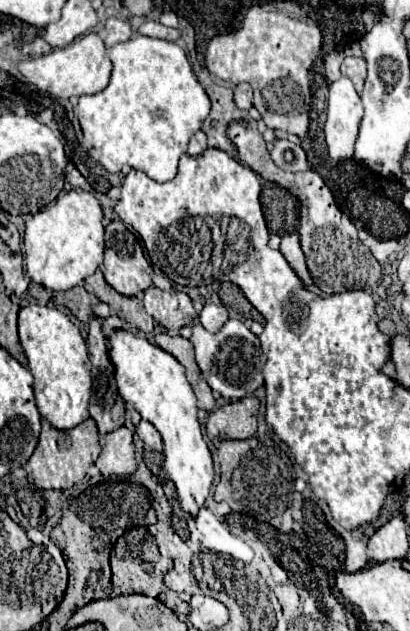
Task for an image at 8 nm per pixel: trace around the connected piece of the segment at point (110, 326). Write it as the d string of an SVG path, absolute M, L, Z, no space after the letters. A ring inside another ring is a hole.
M108 317L105 318L102 325L102 332L106 337L110 336L112 330L125 329L128 324L125 324L119 317Z

